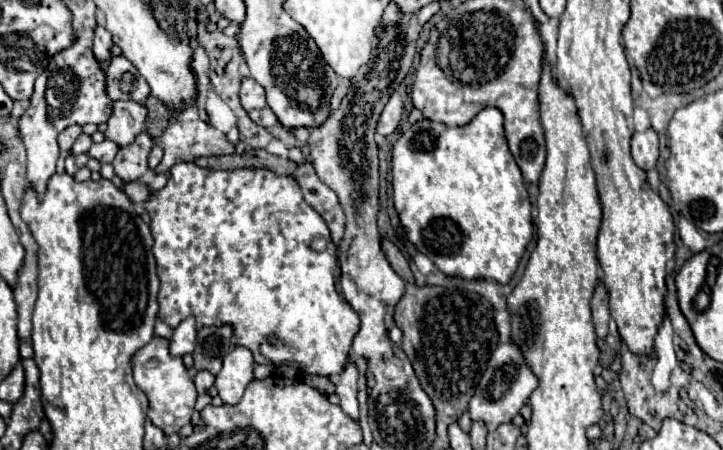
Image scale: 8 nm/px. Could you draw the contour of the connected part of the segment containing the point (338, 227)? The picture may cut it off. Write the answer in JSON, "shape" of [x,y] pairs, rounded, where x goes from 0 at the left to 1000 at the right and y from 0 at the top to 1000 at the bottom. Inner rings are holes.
{"shape":[[[429,360],[412,369],[409,400],[418,418],[423,453],[429,453],[448,484],[448,493],[454,498],[454,507],[459,516],[462,542],[467,542],[473,529],[473,516],[476,516],[476,471],[467,453],[465,431],[440,400]]]}

